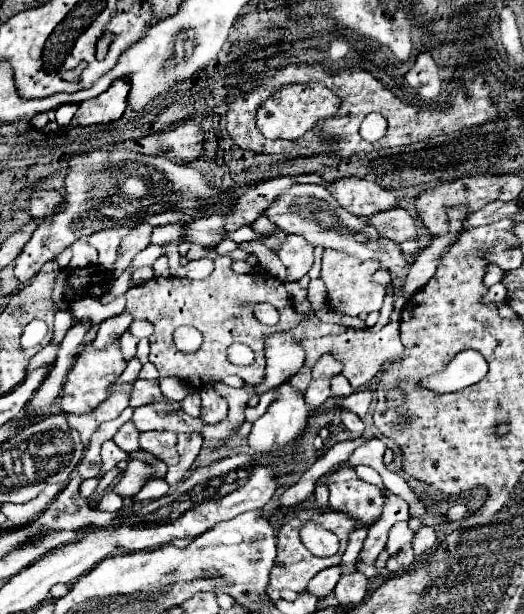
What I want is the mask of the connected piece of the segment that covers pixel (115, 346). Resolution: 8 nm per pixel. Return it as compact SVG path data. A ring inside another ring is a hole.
M114 341L102 349L94 349L92 343L84 345L84 349L78 353L76 363L72 365L66 383L62 387L62 409L66 413L74 413L74 415L84 415L94 411L104 399L108 399L108 389L118 381L118 377L122 375L122 371L126 369L128 361L124 359L122 351L120 351L120 343Z

